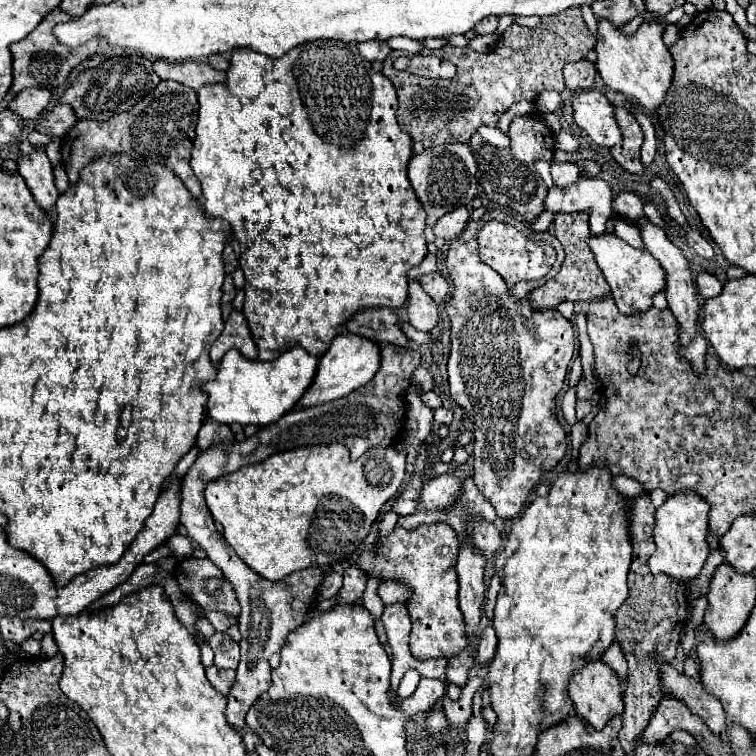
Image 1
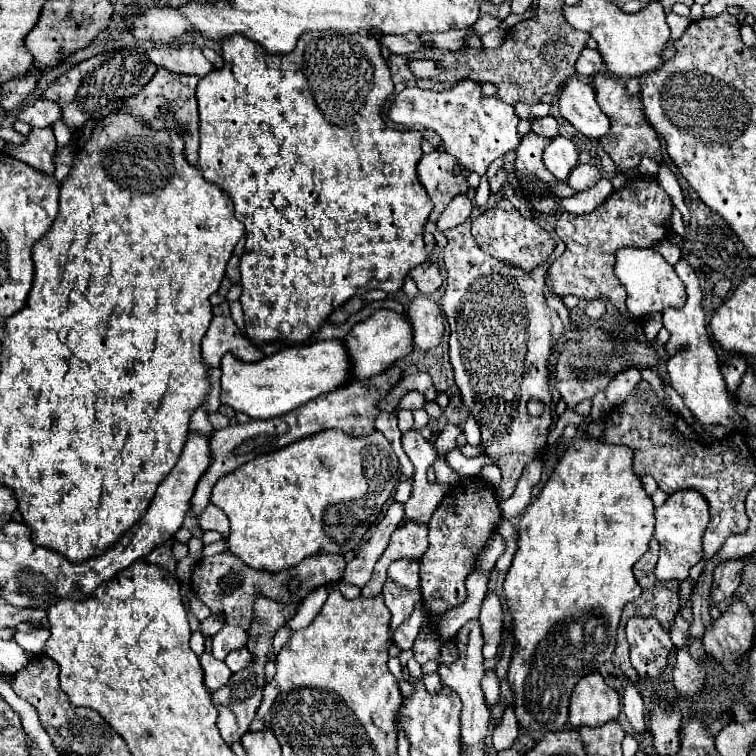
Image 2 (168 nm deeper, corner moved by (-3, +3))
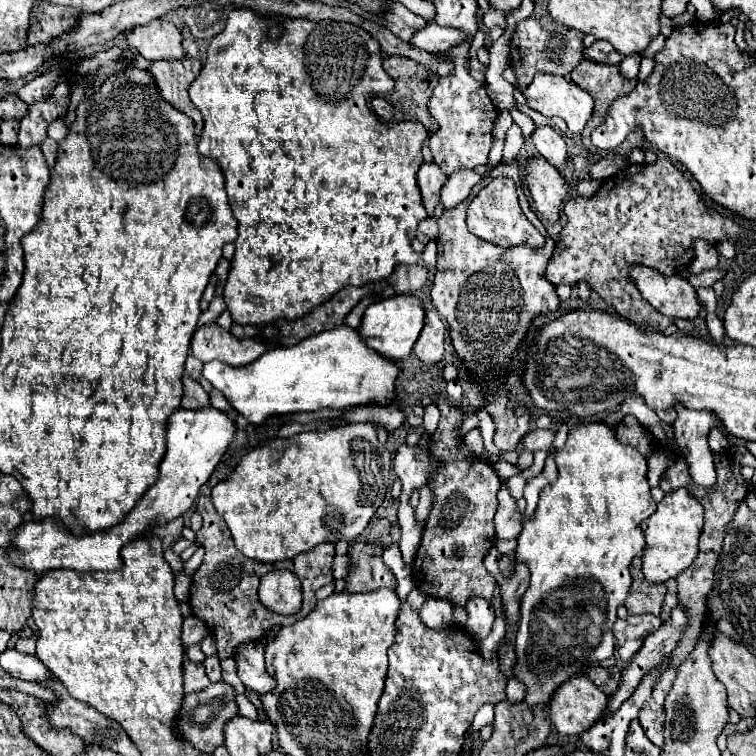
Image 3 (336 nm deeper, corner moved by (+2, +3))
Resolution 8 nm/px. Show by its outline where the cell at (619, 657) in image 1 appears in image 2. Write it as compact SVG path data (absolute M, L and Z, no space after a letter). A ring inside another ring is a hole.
M625 684L623 688L623 712L637 736L645 734L645 708L639 690L633 684Z

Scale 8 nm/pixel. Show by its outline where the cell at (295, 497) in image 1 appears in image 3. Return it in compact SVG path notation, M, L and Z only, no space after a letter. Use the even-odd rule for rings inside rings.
M358 422L358 424L346 424L346 426L340 426L340 428L332 428L332 430L326 430L326 432L300 432L296 436L290 436L290 438L274 438L270 442L264 442L256 448L252 448L236 466L236 470L222 482L218 482L214 488L212 488L212 504L216 508L216 512L224 518L224 522L228 524L230 532L232 532L232 538L234 538L234 544L236 548L246 556L246 558L252 558L252 560L258 560L258 562L282 562L282 560L290 560L294 556L298 556L300 552L308 552L312 550L314 546L322 544L322 542L338 542L338 540L348 540L352 542L370 522L370 518L376 514L378 506L382 504L386 492L392 488L392 478L390 478L390 470L392 470L392 454L390 450L378 442L376 438L376 428L374 424L370 422Z

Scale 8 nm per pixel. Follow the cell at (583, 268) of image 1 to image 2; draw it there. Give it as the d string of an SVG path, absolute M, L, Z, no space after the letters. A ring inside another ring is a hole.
M637 174L625 182L623 188L613 190L611 196L589 214L561 212L555 224L555 232L565 242L565 252L547 270L547 286L559 296L579 296L583 300L605 298L619 310L621 318L629 318L625 310L625 288L613 272L615 252L623 246L651 248L663 240L669 240L675 232L671 228L673 204L669 194L659 186L657 178Z

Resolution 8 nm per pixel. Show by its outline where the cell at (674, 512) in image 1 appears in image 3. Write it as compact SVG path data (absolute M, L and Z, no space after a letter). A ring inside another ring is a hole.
M686 488L670 492L662 498L656 512L642 522L646 548L642 554L642 572L650 582L666 582L684 572L698 554L698 538L702 534L702 504Z

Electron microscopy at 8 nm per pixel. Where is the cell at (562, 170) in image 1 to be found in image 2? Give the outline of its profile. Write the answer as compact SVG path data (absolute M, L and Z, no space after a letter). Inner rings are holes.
M555 136L543 152L543 162L557 180L567 180L577 166L577 150L569 138Z

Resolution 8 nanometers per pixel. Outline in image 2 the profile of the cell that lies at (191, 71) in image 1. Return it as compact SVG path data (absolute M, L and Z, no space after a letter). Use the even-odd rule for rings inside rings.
M187 44L157 46L157 48L151 48L147 52L147 56L159 68L165 68L175 74L205 76L213 70L213 66L207 62L207 58L199 50L199 46L187 46Z

